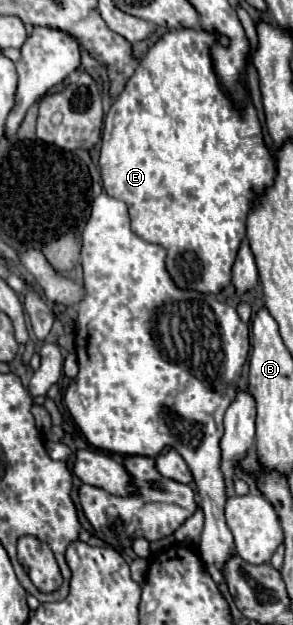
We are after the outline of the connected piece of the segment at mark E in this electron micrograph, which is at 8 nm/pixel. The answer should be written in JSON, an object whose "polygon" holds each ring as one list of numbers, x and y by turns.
{"polygon":[[190,28,170,30,162,38,158,38,152,44,152,48,140,58,134,74,128,78,124,90,118,94,116,102,108,110,106,122,104,122,104,132,102,132,102,148,100,148,100,172,102,172,104,190,106,190,108,196,126,202,126,206,130,210,130,216,132,216,132,230,140,238,144,238,146,242,160,244,168,250,166,270,178,286,198,290,198,292,206,292,206,294,210,294,210,292,218,294,224,286,230,284,230,270,232,270,236,252,238,252,242,240,246,238,246,218,258,206,260,198,272,186,274,176,276,176,274,162,270,158,270,152,264,146,264,140,262,140,262,126,260,126,260,120,258,120,258,112,252,104,252,96,248,92,248,86,244,84,244,90,246,90,244,106,236,104,230,98,230,94,224,90,224,86,222,86,222,82,220,82,220,78,214,70,214,62,212,62,212,46,214,44,228,46,230,40,228,40,228,36,218,34,216,30,208,32,208,30,200,30,200,28,196,28,196,30,190,30]]}

